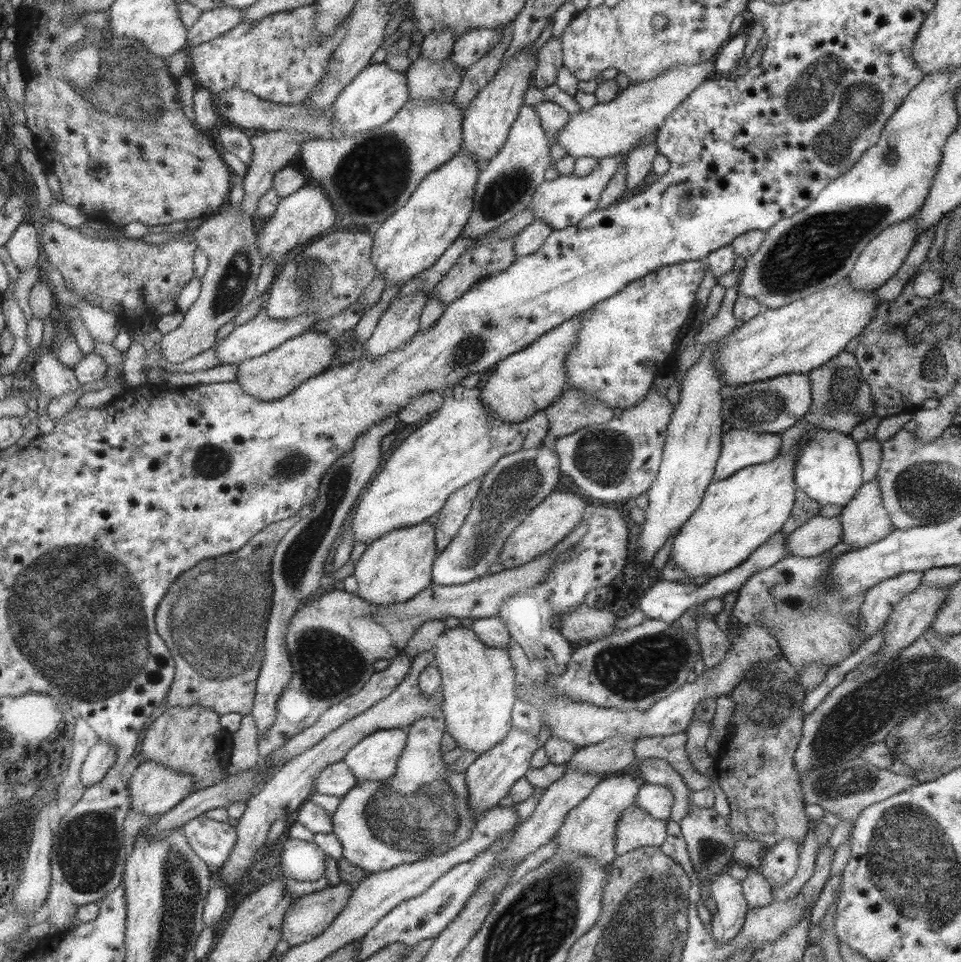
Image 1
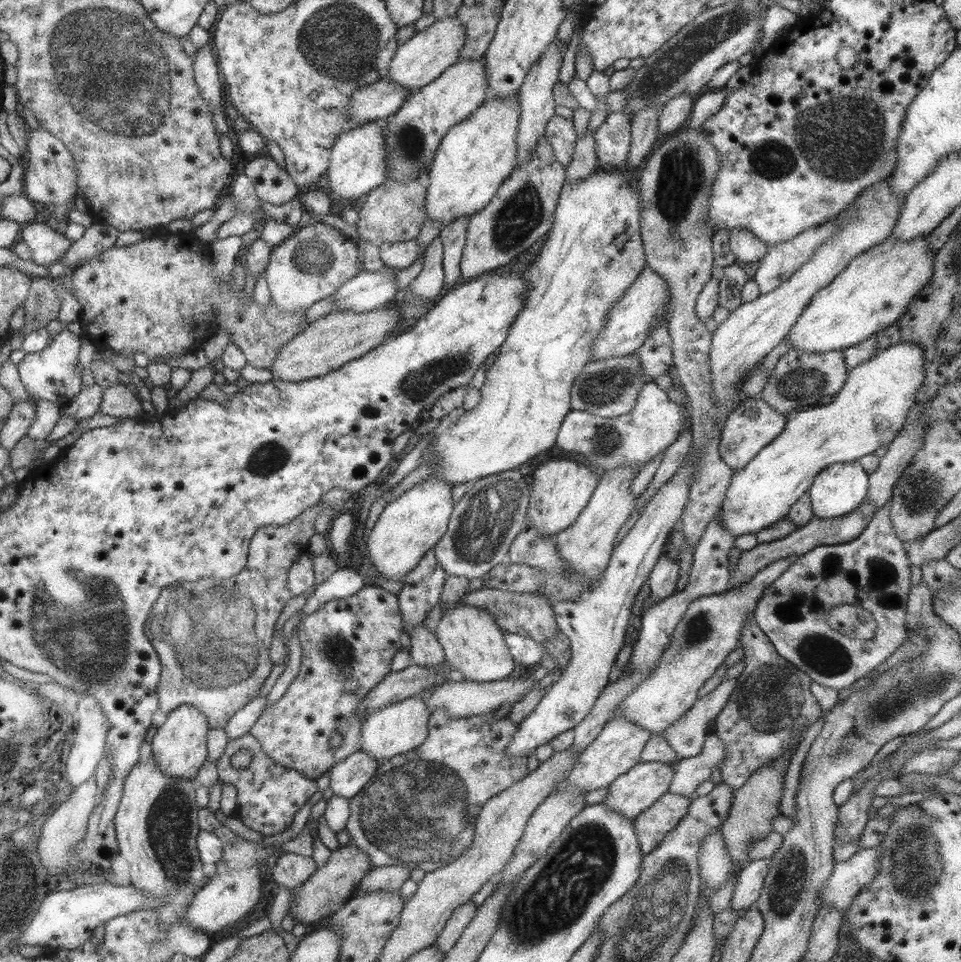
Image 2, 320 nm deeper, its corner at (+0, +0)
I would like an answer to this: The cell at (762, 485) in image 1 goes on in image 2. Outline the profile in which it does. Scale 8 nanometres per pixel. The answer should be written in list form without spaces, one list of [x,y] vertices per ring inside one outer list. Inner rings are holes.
[[[901,342],[848,370],[845,382],[830,399],[815,407],[793,411],[783,430],[764,446],[741,470],[734,471],[725,491],[719,514],[723,526],[735,539],[741,534],[753,534],[786,516],[789,507],[808,490],[820,470],[836,462],[851,462],[871,454],[879,446],[889,444],[904,427],[907,411],[916,402],[916,394],[924,381],[924,354],[913,342]]]

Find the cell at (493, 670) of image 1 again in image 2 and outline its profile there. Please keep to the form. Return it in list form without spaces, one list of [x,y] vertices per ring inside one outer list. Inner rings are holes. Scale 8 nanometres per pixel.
[[[459,605],[453,610],[441,614],[435,626],[436,639],[444,650],[444,660],[452,670],[463,674],[464,680],[471,682],[493,682],[506,679],[515,662],[507,650],[503,632],[487,614],[484,608],[475,608],[468,605]]]

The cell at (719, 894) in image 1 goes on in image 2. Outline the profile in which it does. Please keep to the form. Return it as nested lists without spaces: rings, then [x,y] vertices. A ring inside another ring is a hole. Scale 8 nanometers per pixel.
[[[769,859],[750,860],[738,872],[731,909],[747,909],[754,906],[769,870]]]

